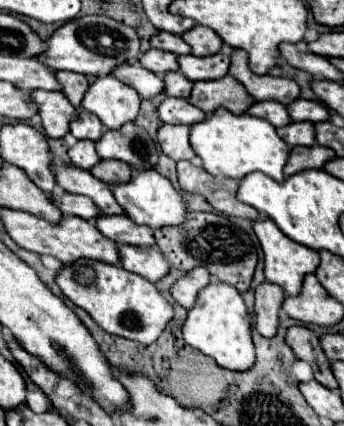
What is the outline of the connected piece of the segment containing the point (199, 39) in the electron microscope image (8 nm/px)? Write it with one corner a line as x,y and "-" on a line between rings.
194,26
182,38
192,46
194,56
212,56
218,54
222,48
222,38
214,30
208,30
206,26

